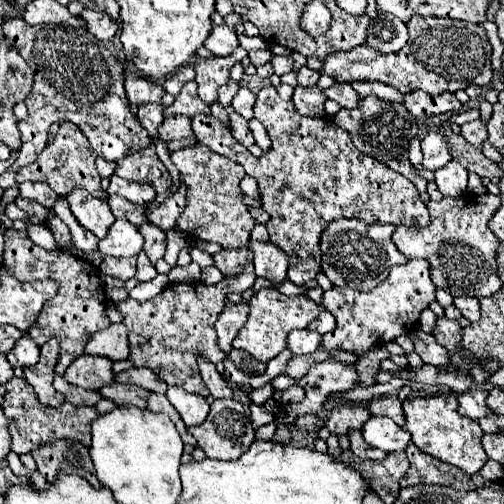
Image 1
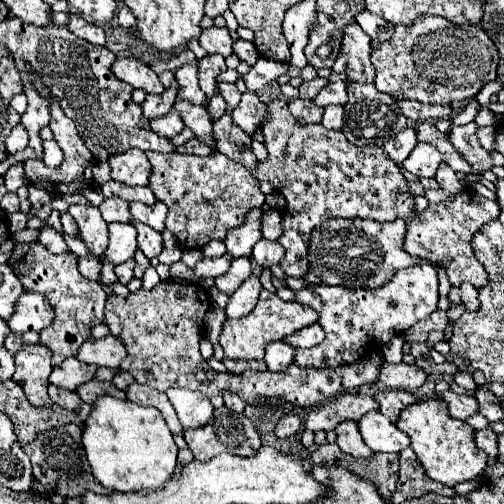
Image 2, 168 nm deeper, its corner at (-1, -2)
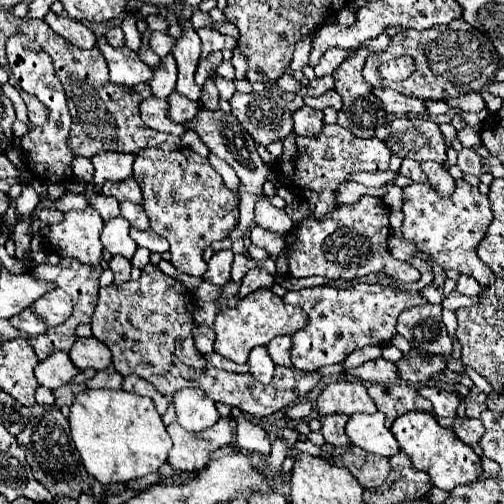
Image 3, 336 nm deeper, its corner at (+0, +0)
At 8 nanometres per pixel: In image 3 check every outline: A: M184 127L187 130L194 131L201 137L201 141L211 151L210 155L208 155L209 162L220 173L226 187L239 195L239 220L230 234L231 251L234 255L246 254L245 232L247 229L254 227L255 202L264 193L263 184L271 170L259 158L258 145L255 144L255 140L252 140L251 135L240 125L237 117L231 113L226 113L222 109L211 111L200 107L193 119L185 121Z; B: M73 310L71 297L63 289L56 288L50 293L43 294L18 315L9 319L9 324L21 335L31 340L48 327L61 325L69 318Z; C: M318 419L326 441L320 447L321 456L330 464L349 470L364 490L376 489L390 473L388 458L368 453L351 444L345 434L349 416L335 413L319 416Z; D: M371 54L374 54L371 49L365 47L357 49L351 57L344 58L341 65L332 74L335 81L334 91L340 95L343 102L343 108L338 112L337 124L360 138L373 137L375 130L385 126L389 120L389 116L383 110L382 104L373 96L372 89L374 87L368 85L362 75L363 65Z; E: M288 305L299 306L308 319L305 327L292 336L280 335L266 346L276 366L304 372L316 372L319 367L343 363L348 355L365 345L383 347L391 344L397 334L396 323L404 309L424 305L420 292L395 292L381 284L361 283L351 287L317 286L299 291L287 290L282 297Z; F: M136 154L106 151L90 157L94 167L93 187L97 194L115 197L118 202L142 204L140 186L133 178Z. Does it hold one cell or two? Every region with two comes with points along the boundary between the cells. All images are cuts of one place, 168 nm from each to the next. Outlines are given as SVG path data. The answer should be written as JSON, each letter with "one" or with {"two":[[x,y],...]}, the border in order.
{"A":{"two":[[210,154],[214,154],[224,160],[234,171],[239,179],[238,192]]},"B":{"two":[[30,306],[39,317],[48,326]]},"C":{"two":[[325,442],[335,446],[352,444]]},"D":"one","E":{"two":[[291,336],[289,357],[296,369]]},"F":{"two":[[131,178],[107,181],[101,187],[101,193]]}}

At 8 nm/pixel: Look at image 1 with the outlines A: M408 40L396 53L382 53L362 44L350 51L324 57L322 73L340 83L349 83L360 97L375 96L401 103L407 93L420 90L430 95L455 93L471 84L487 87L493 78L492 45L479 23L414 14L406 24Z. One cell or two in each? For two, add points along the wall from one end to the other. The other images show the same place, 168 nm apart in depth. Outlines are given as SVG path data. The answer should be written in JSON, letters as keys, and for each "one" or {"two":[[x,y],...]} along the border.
{"A":{"two":[[349,83],[353,80],[378,80],[396,88],[403,95]]}}

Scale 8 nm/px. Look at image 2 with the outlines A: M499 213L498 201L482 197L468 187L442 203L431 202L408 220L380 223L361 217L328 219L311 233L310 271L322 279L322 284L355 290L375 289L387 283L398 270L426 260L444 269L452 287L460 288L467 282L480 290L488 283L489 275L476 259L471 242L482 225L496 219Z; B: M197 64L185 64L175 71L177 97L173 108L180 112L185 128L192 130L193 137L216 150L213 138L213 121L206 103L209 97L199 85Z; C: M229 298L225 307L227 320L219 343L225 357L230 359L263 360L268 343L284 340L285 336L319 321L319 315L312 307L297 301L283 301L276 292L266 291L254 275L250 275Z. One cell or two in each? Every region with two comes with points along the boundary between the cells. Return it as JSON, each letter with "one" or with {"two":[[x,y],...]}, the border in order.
{"A":{"two":[[405,220],[402,247],[408,253],[421,259]]},"B":{"two":[[177,101],[185,99],[193,104],[205,105]]},"C":{"two":[[262,287],[250,312],[242,317],[227,320]]}}

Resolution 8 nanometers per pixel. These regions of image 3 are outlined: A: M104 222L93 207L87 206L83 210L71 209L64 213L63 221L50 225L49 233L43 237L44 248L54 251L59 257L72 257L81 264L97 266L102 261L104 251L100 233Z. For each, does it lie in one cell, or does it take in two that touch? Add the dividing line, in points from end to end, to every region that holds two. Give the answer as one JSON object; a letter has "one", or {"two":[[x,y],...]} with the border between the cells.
{"A":"one"}

